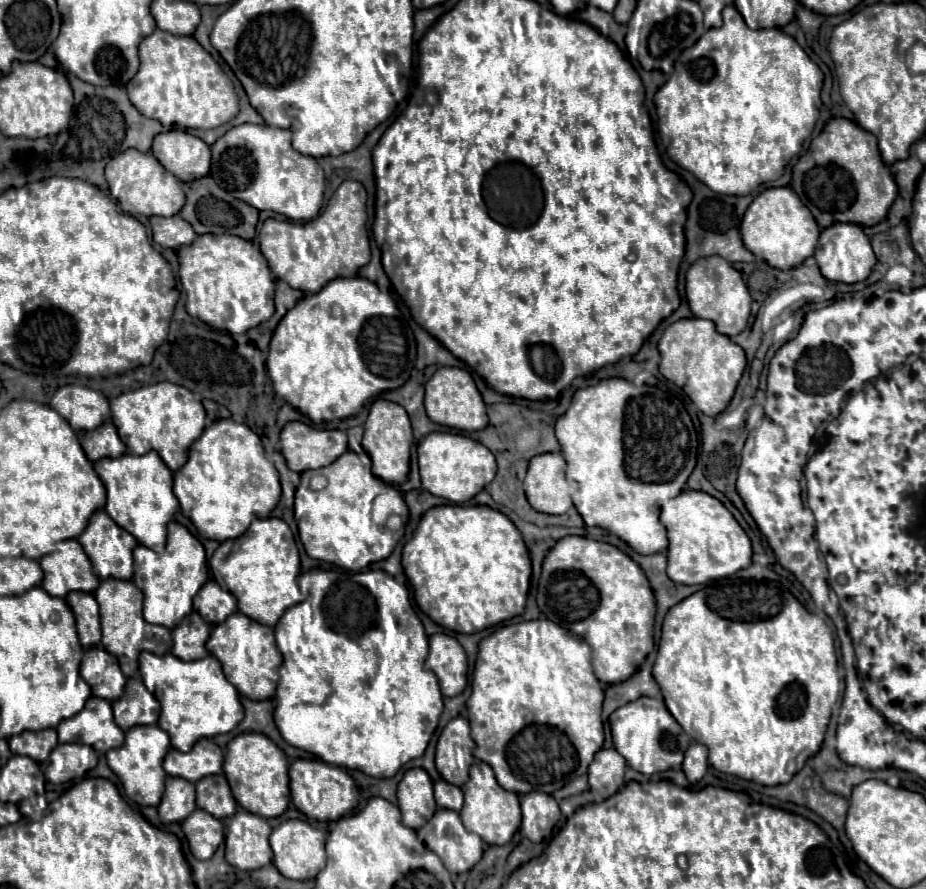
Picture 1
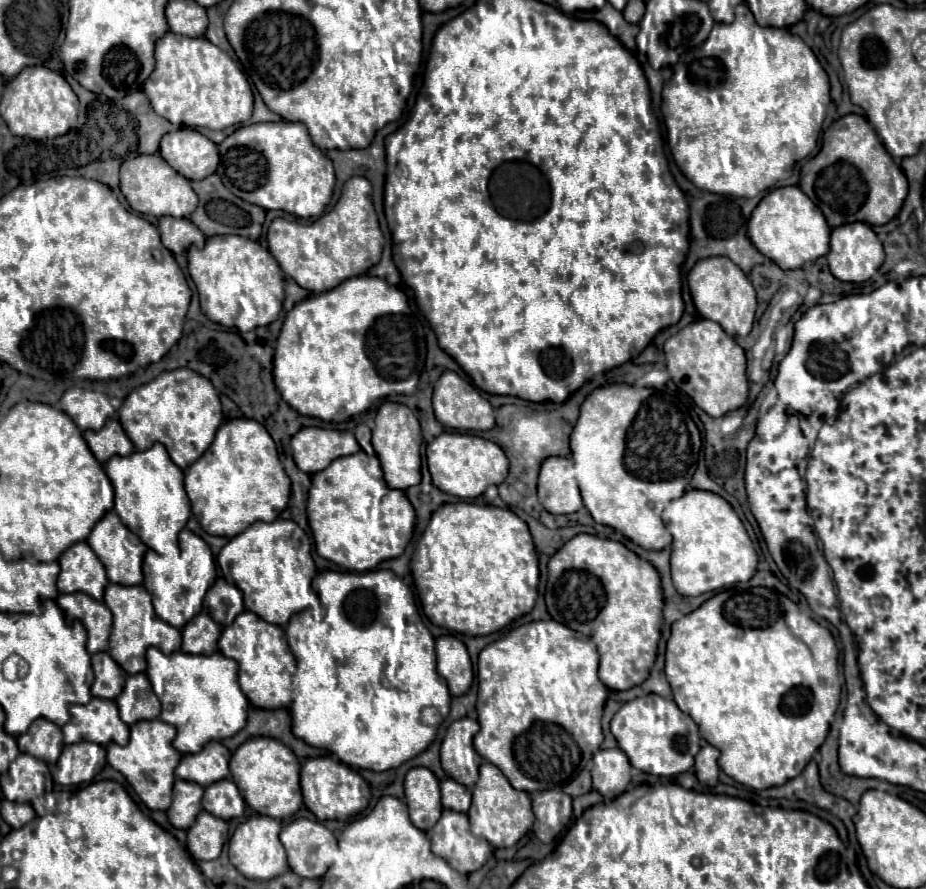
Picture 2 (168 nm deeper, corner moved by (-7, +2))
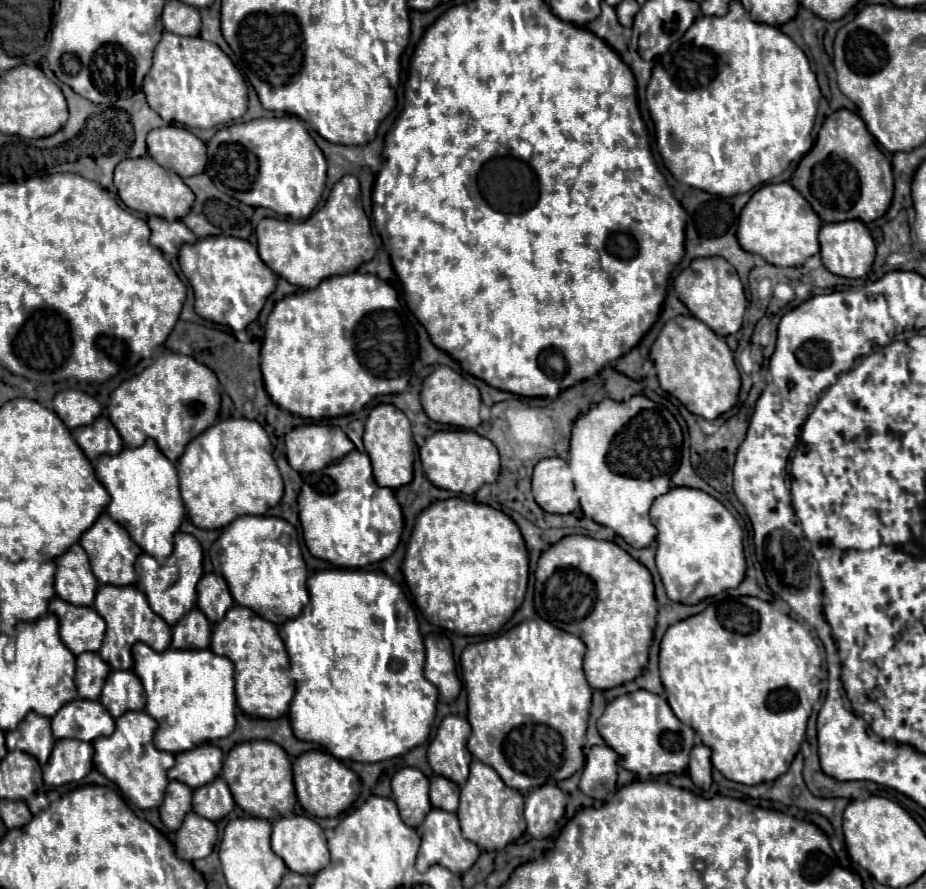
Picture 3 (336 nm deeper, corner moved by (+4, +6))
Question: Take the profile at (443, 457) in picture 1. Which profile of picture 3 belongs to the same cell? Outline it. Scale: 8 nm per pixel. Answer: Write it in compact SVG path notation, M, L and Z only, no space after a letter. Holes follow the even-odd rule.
M440 430L434 432L424 446L420 446L420 460L428 480L444 490L456 494L474 494L482 484L496 482L500 472L500 456L496 446L470 430Z

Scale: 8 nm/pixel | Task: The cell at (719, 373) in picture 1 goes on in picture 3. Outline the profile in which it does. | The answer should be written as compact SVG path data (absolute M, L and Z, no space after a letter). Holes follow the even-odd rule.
M676 316L664 324L656 342L652 344L650 358L654 360L662 390L676 396L692 414L714 420L728 412L740 392L740 374L734 364L732 350L726 340L694 316Z

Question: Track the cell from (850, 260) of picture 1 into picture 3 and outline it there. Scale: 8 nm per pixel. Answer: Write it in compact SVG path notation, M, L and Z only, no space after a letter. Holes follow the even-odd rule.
M858 220L824 224L820 228L820 256L822 256L824 266L836 276L844 276L844 278L864 276L874 262L874 254L876 254L874 240L872 240L868 228Z

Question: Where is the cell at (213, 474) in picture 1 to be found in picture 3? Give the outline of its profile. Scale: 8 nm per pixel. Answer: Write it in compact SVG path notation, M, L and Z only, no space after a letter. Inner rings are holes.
M228 418L222 420L208 430L204 430L190 446L186 446L186 452L178 460L178 478L180 478L180 494L186 506L186 512L190 520L202 528L202 530L218 530L228 526L234 518L244 514L262 516L268 508L276 506L284 494L282 476L278 472L278 466L270 452L266 452L266 446L270 446L270 438L264 432L264 428L256 420L246 418Z

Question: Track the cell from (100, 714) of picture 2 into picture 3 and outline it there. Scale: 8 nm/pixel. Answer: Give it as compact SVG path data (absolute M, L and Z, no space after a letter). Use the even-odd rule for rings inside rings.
M74 700L58 710L52 718L54 738L76 738L92 742L114 732L114 718L98 700Z

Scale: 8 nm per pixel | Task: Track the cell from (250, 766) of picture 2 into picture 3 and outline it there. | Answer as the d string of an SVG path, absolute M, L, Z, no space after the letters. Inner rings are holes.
M250 740L236 744L222 766L222 778L230 786L234 802L248 814L276 820L286 816L296 804L296 792L292 782L292 762L288 754L274 742Z

